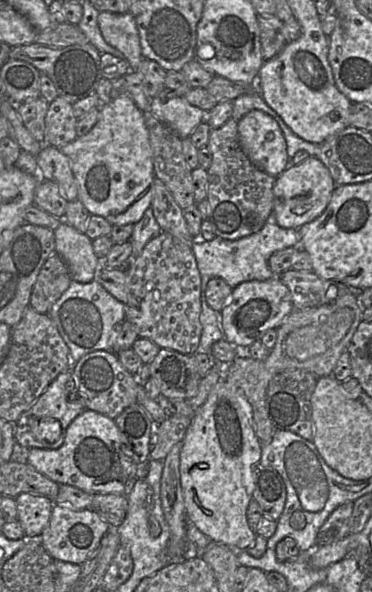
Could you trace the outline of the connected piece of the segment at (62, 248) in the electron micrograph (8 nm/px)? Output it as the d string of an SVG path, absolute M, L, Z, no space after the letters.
M62 220L54 230L55 252L69 268L73 280L87 283L94 280L101 266L101 259L95 254L92 240Z

